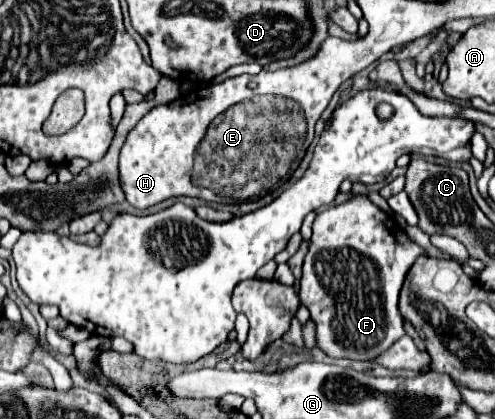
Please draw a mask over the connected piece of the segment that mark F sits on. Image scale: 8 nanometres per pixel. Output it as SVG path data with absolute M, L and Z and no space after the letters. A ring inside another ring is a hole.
M353 196L345 204L319 212L313 222L313 236L305 256L299 290L299 300L315 322L317 346L331 358L375 360L401 336L405 336L403 316L399 310L399 292L413 260L421 254L423 248L411 242L403 228L365 196ZM371 278L377 278L377 286L371 284Z

